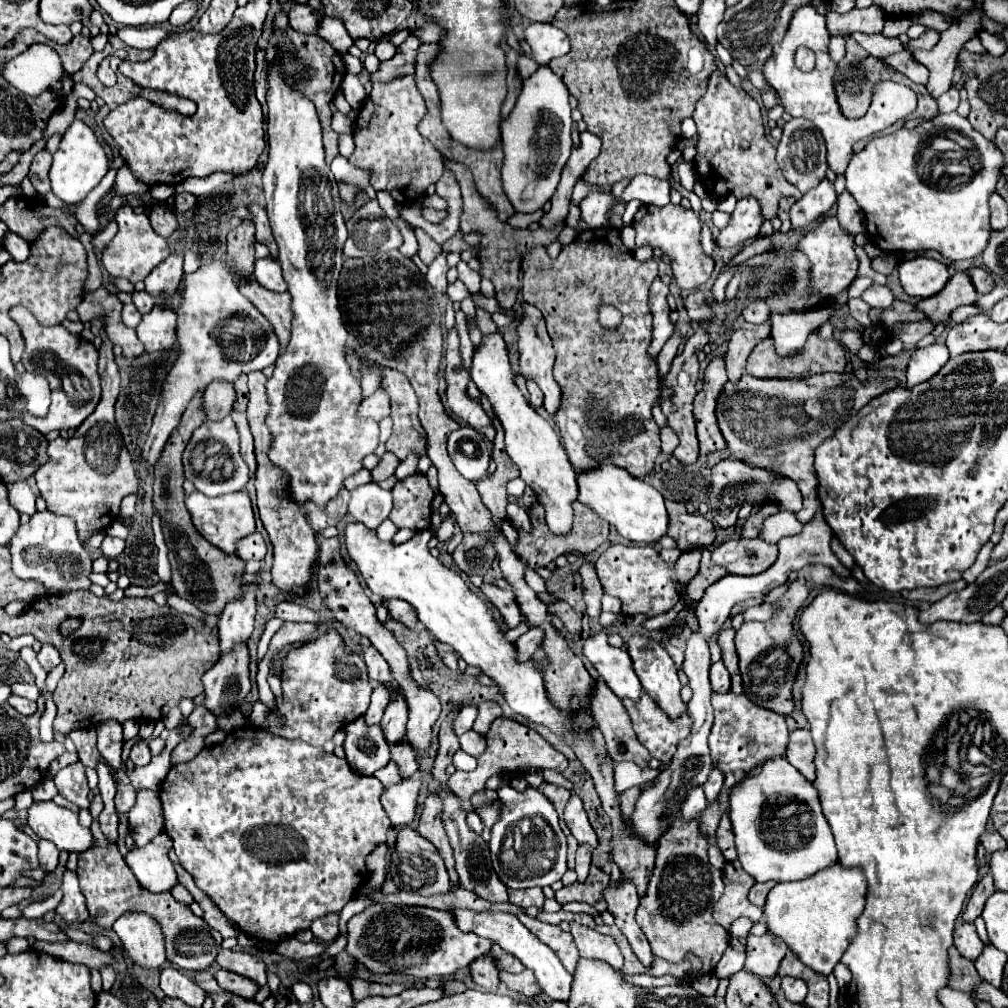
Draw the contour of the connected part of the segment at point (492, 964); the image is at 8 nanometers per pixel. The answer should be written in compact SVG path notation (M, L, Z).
M490 954L478 956L472 964L470 964L470 974L472 980L482 986L488 992L496 992L500 980L498 980L498 966L496 966L496 958Z

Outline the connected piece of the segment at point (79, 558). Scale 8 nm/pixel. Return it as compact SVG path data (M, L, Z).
M42 510L30 516L26 524L20 524L18 532L10 540L12 568L22 580L42 580L46 588L58 590L88 590L92 584L88 574L92 572L90 554L82 548L76 536L76 522L70 516L60 516L50 510Z

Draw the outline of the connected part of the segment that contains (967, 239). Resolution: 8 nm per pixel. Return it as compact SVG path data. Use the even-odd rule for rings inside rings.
M956 112L950 114L938 114L934 120L926 120L914 130L898 130L896 134L886 134L886 136L876 136L874 140L868 142L868 146L854 154L848 170L844 174L846 178L846 190L854 196L858 206L862 208L866 216L866 234L872 238L870 242L878 246L880 250L886 252L922 252L922 250L936 250L944 258L956 262L956 260L968 260L984 252L986 240L990 238L990 206L988 198L990 194L996 192L998 178L1002 176L1004 170L1004 156L998 150L994 140L984 138L978 130L972 128L968 118L962 118ZM950 128L962 128L962 132L970 132L970 140L978 144L978 158L976 162L960 162L960 160L950 160L948 152L942 152L940 158L934 158L928 162L924 158L924 150L930 146L930 136L934 136L940 130L950 130ZM944 164L946 174L938 178L936 168Z

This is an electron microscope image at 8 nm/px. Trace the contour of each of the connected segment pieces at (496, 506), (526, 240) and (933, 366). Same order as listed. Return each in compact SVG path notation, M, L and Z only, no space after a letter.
M492 416L494 428L496 428L496 438L494 438L494 450L492 450L492 458L496 460L498 468L494 474L490 474L486 480L478 482L478 494L482 498L482 504L490 510L492 514L492 522L498 530L502 530L502 522L506 520L506 504L508 504L508 492L506 492L506 484L512 478L518 478L520 472L516 468L516 464L510 460L510 456L504 450L504 428L500 424L500 420L496 416Z
M444 158L444 168L450 170L456 176L456 182L460 184L462 202L464 202L462 216L460 216L460 230L464 234L478 232L482 236L482 240L480 240L480 254L478 254L480 260L482 260L482 276L488 278L494 284L494 288L496 288L496 300L498 300L500 308L502 310L510 310L510 308L514 308L516 298L518 298L518 288L520 288L518 274L520 274L522 256L528 250L532 250L536 244L546 244L548 246L552 240L558 238L558 234L562 232L562 228L566 224L558 224L558 228L554 228L554 232L546 232L546 228L534 228L534 230L530 230L530 228L526 228L526 230L512 228L508 222L502 222L498 218L496 208L478 194L478 190L474 186L472 172L464 164Z
M940 342L914 350L908 362L908 386L930 380L930 376L934 376L948 362L948 358L950 358L948 348L946 344L940 344Z

